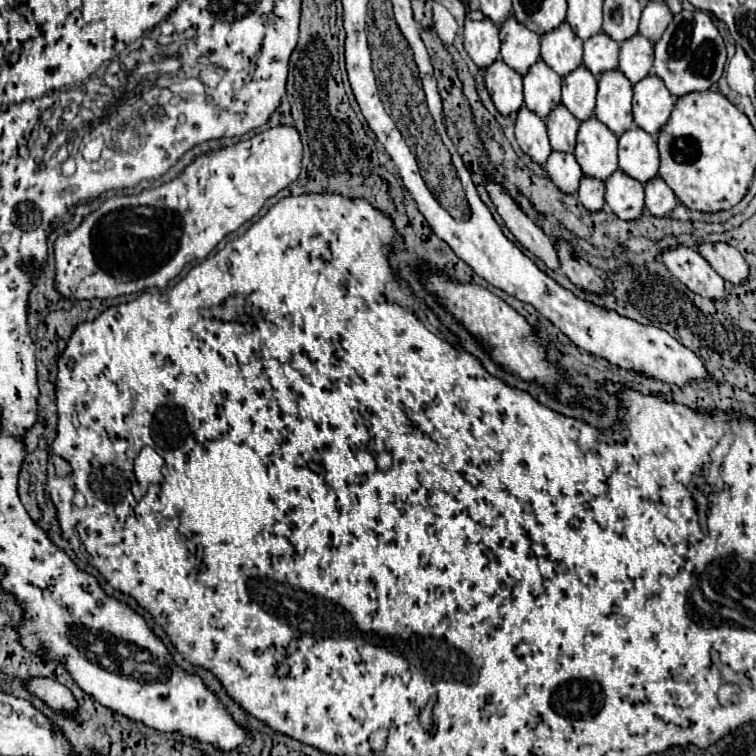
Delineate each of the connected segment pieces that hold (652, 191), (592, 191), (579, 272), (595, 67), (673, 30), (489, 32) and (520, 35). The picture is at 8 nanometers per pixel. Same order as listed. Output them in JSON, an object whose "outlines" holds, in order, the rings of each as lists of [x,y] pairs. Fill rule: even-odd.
{"outlines":[[[[661,177],[645,183],[645,207],[653,217],[669,217],[671,211],[677,207],[673,191]]],[[[583,177],[581,179],[581,187],[579,187],[579,201],[583,203],[583,207],[591,213],[597,213],[603,209],[605,205],[605,183],[597,181],[597,179],[589,179]]],[[[557,243],[557,253],[561,261],[561,271],[569,277],[573,285],[585,289],[587,293],[601,293],[601,273],[583,259],[573,257],[573,249],[567,243]]],[[[599,33],[585,41],[583,65],[595,77],[601,77],[601,73],[617,69],[617,57],[619,57],[619,43],[615,43],[609,35]]],[[[681,11],[673,17],[663,37],[655,43],[655,63],[653,71],[673,97],[683,97],[685,93],[715,91],[717,81],[725,65],[725,43],[713,25],[709,13],[703,11]]],[[[469,11],[465,17],[465,51],[479,69],[499,59],[499,27],[481,11]]],[[[509,17],[501,25],[501,59],[515,73],[525,75],[539,61],[539,41],[539,35]]]]}

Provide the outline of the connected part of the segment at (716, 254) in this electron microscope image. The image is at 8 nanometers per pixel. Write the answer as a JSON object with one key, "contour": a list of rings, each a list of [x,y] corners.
{"contour":[[[725,243],[717,245],[699,245],[699,253],[703,259],[731,285],[743,285],[749,279],[749,265],[745,265],[745,259],[741,253]]]}

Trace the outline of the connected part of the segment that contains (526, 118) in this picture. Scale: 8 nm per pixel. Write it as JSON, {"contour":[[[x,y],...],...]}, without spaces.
{"contour":[[[521,107],[515,121],[515,137],[519,147],[531,157],[531,161],[545,165],[553,151],[545,133],[545,121],[527,107]]]}

